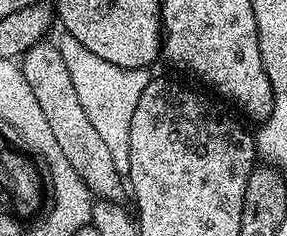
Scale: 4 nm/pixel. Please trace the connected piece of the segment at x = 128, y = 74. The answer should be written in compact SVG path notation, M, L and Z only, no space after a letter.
M72 44L69 49L69 64L73 75L73 87L77 87L77 95L81 99L81 107L87 109L89 119L97 127L101 139L105 139L109 151L113 153L113 163L117 163L120 171L129 168L129 123L133 119L133 107L137 107L137 99L141 99L141 91L153 80L147 69L126 69L113 63L105 63L105 59L97 59L93 51Z

